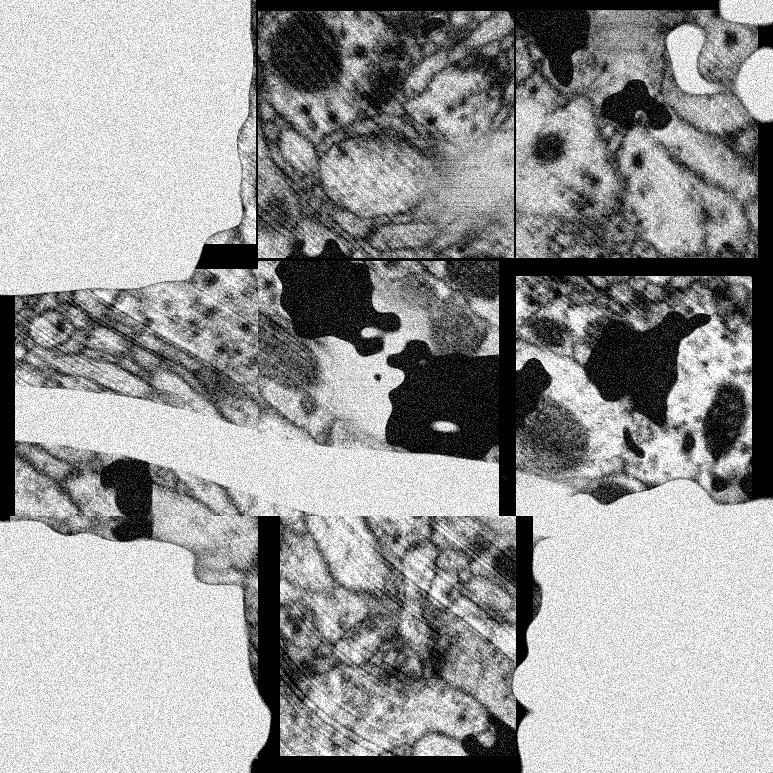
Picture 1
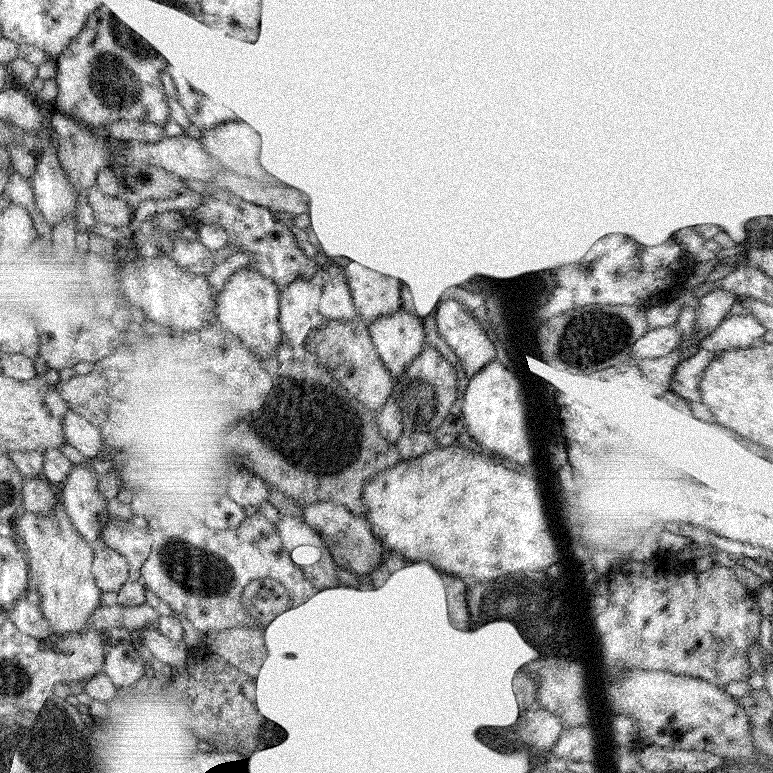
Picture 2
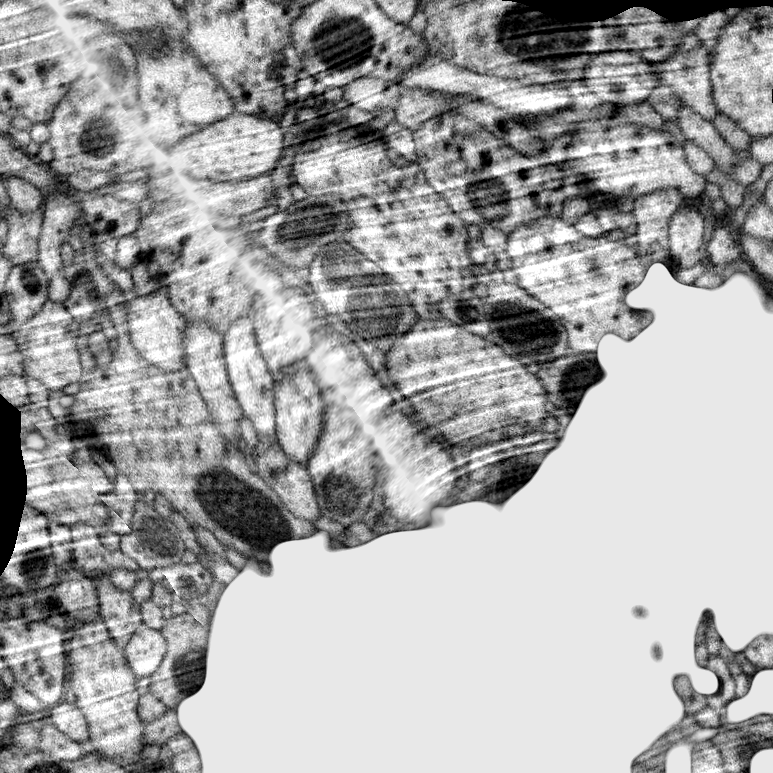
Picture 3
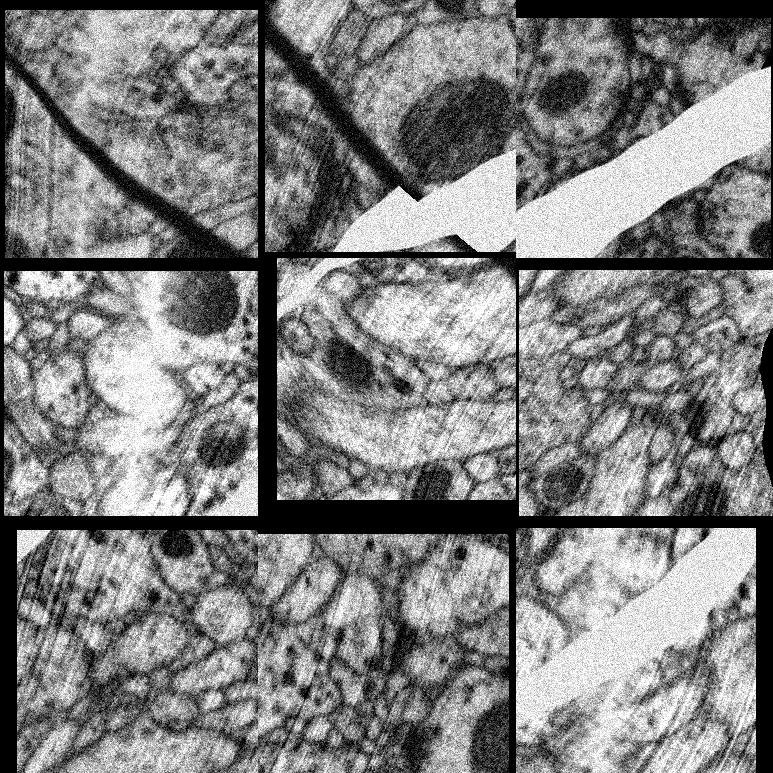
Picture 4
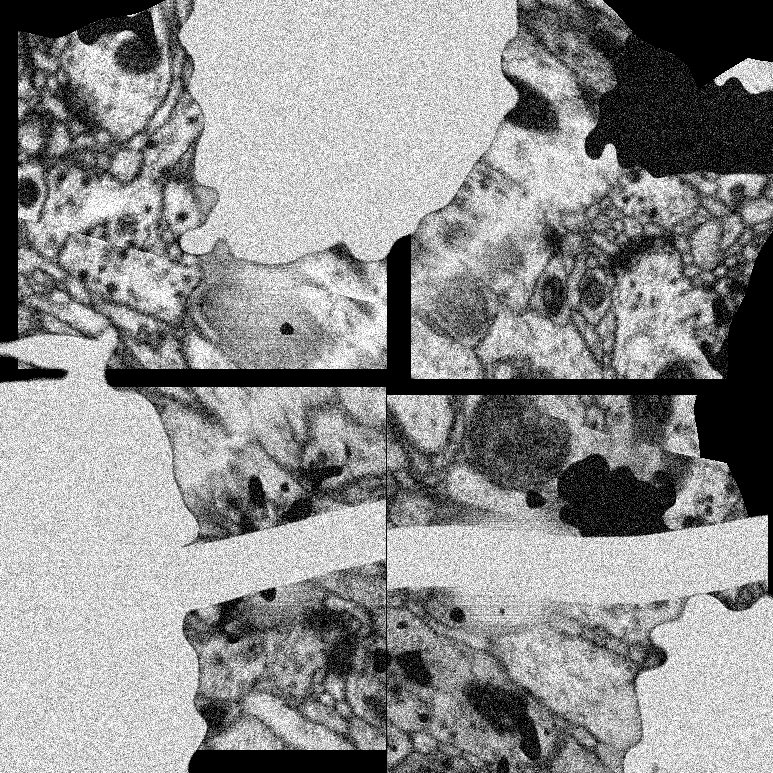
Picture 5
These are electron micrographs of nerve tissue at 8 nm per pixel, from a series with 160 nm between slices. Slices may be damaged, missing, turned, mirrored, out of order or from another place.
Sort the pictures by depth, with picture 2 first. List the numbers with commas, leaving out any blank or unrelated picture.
2, 3, 4, 1, 5

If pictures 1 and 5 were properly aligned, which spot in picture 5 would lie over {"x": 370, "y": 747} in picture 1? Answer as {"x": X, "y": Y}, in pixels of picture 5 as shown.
{"x": 309, "y": 673}

